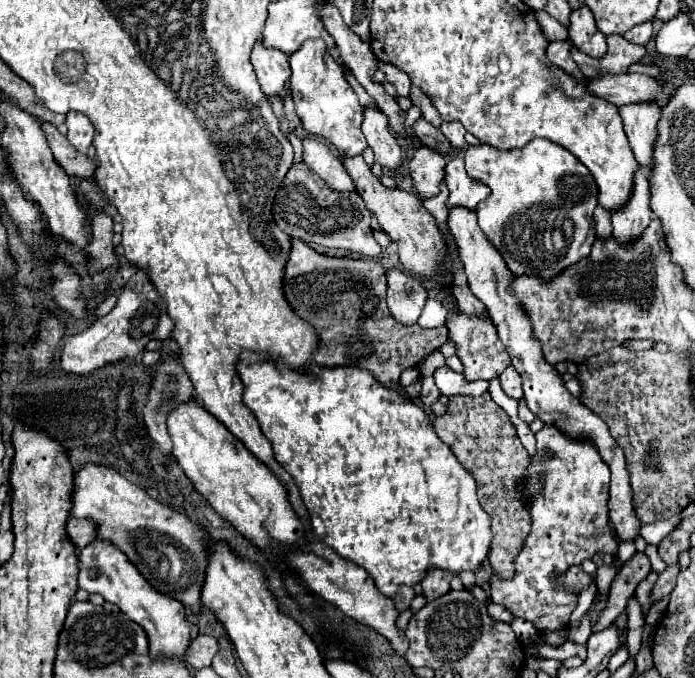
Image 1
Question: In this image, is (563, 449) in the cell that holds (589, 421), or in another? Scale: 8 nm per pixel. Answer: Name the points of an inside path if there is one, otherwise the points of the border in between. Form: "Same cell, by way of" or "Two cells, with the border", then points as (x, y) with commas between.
Two cells, with the border (545, 423), (558, 427), (558, 431), (561, 431), (567, 438), (590, 442), (591, 446), (596, 447), (598, 455), (601, 455), (605, 463)

